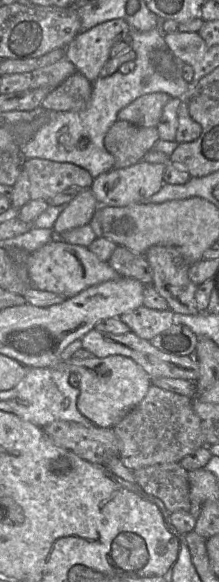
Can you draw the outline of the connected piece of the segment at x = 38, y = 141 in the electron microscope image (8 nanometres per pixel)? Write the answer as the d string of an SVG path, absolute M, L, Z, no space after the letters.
M156 28L145 32L130 29L130 33L127 36L127 43L136 53L135 70L129 74L122 74L120 71L117 71L108 77L98 77L93 83L93 92L89 106L84 111L56 112L42 110L43 112L48 112L48 121L21 146L21 155L23 159L39 158L55 162L73 163L86 169L94 179L97 176L114 169L115 159L113 155L106 150L104 146L104 138L111 126L118 120L118 113L121 109L140 96L156 92L164 92L172 98L185 98L190 101L191 98L197 94L197 83L188 83L183 78L182 69L185 63L178 59L177 76L174 79L166 79L155 69L151 61L152 51L169 49L162 34L165 34L165 31L164 33L161 33Z

